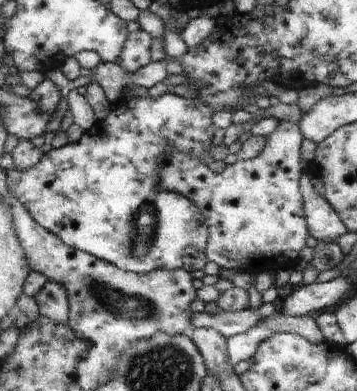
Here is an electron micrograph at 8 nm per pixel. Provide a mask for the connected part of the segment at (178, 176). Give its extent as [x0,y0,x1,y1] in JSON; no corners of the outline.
[155,122,311,275]

